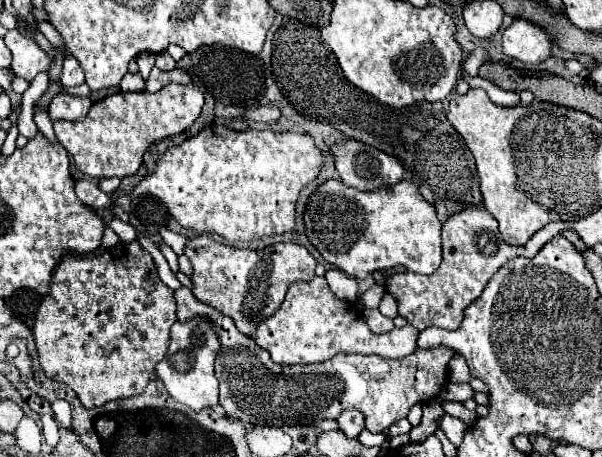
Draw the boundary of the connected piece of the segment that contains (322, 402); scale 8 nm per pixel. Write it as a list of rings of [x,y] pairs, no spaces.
[[[182,286],[180,290],[176,290],[176,302],[178,302],[178,320],[192,318],[194,314],[204,314],[216,324],[218,336],[222,338],[222,348],[216,358],[216,378],[220,380],[220,406],[226,410],[230,418],[254,426],[310,426],[318,418],[336,420],[338,414],[342,414],[344,410],[356,408],[366,416],[366,428],[370,432],[384,432],[396,420],[406,418],[416,402],[426,402],[438,396],[438,392],[446,386],[448,360],[454,354],[452,350],[438,348],[438,350],[414,350],[410,356],[404,356],[402,360],[388,360],[380,356],[334,356],[332,360],[320,364],[280,366],[274,364],[270,354],[258,348],[252,338],[240,334],[230,318],[200,302],[190,288]]]

